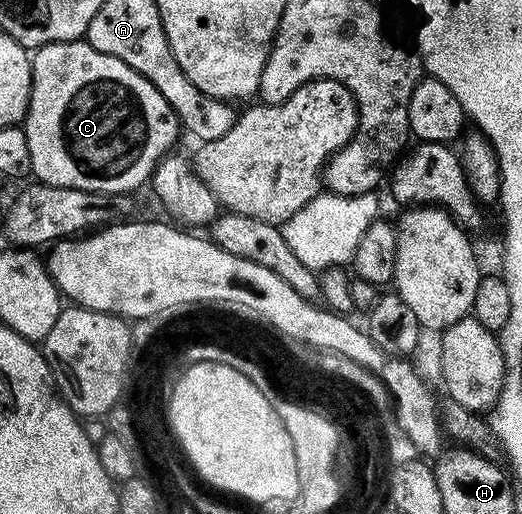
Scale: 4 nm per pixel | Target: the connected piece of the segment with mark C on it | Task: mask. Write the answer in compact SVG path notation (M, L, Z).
M86 41L47 43L45 47L35 48L31 61L32 92L28 98L28 114L22 120L22 128L32 162L31 174L41 184L92 191L95 194L127 195L135 192L135 187L140 187L143 183L145 186L151 180L152 173L160 164L161 159L175 148L172 146L175 145L176 138L182 135L180 120L177 119L174 109L170 109L166 97L162 97L162 93L158 93L158 89L154 89L154 85L150 85L150 81L146 81L146 77L142 77L142 73L130 69L130 65L126 65L126 61L118 61L118 57L110 57L110 53L98 53L98 49L94 49Z

